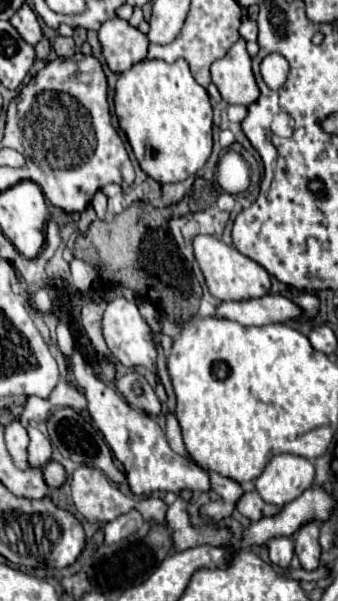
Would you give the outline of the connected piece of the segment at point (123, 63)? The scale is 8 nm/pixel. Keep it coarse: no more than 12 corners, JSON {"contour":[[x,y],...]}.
{"contour":[[107,20],[99,42],[121,74],[147,58],[149,40],[125,20]]}

